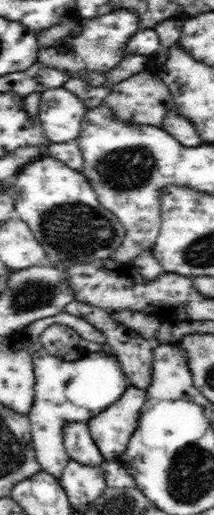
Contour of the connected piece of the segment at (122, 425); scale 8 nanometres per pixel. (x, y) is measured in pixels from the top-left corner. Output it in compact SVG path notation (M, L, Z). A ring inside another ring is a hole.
M129 384L114 404L107 406L87 422L92 438L104 455L104 462L121 459L132 434L138 428L140 410L146 400L145 394L143 388Z

